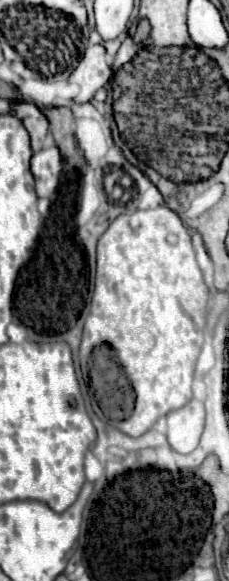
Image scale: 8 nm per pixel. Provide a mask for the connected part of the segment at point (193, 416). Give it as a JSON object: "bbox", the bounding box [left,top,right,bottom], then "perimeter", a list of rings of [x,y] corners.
{"bbox":[168,399,204,453],"perimeter":[[[192,399],[168,415],[168,443],[178,453],[192,453],[204,429],[204,403]]]}

